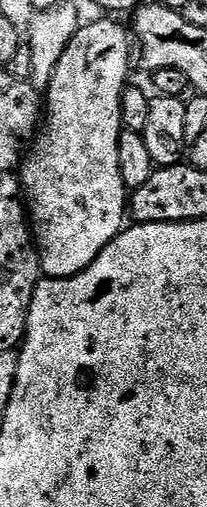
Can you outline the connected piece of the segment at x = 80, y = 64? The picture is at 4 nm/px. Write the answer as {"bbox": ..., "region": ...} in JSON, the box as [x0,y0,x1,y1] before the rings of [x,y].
{"bbox":[19,16,133,278],"region":[[[103,16],[100,22],[91,22],[88,26],[87,23],[80,25],[78,32],[73,36],[73,40],[69,40],[69,44],[65,48],[61,60],[57,62],[57,68],[53,72],[51,82],[45,91],[45,125],[36,133],[35,140],[31,143],[19,171],[21,194],[26,202],[25,209],[29,215],[29,225],[35,240],[35,248],[39,251],[39,264],[42,273],[49,278],[68,278],[74,274],[80,274],[85,268],[89,268],[89,264],[93,264],[93,260],[97,260],[99,253],[124,230],[125,221],[123,222],[123,217],[126,219],[129,214],[129,191],[121,180],[121,168],[117,164],[117,140],[119,139],[119,131],[123,129],[121,96],[129,85],[127,73],[131,70],[133,38],[128,27],[126,30],[121,23],[110,22],[107,18],[110,17]]]}

